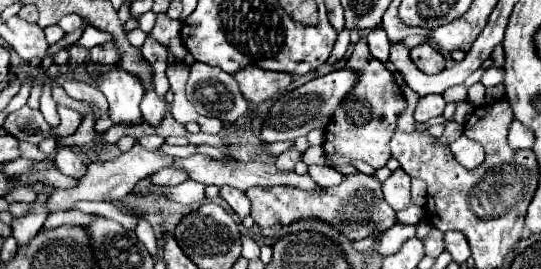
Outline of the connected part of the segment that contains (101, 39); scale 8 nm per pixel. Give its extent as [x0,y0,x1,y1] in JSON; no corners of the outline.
[77,25,109,49]

